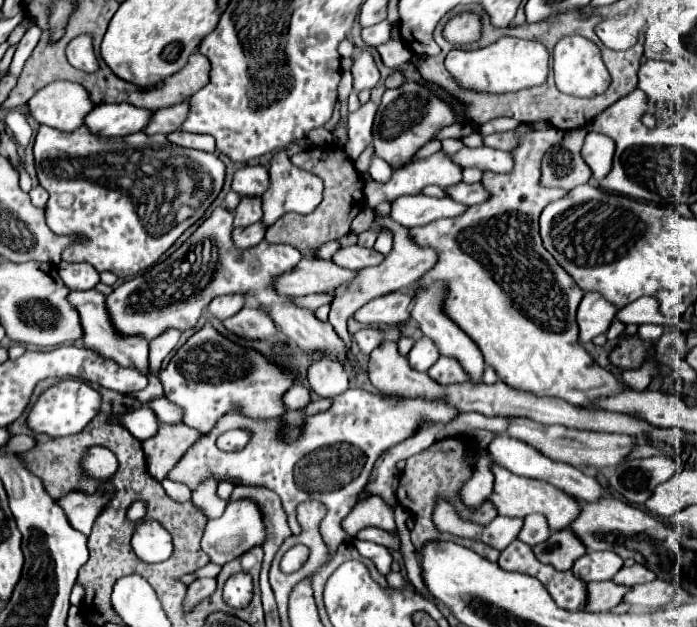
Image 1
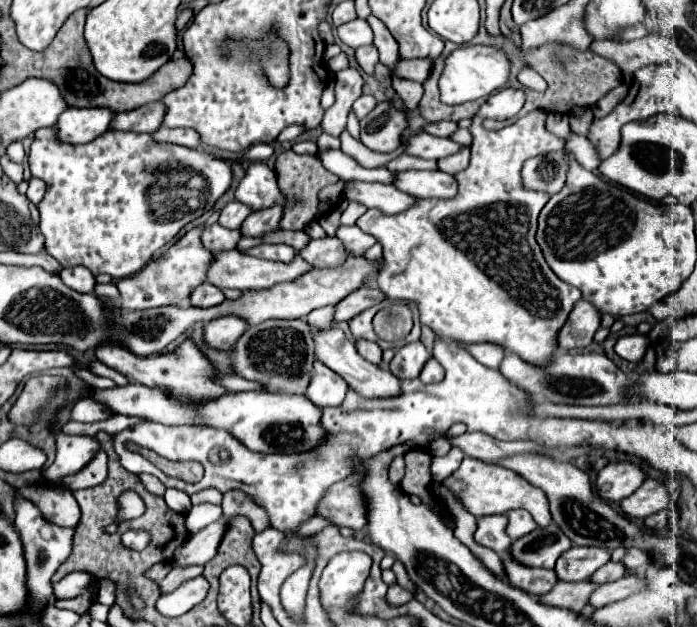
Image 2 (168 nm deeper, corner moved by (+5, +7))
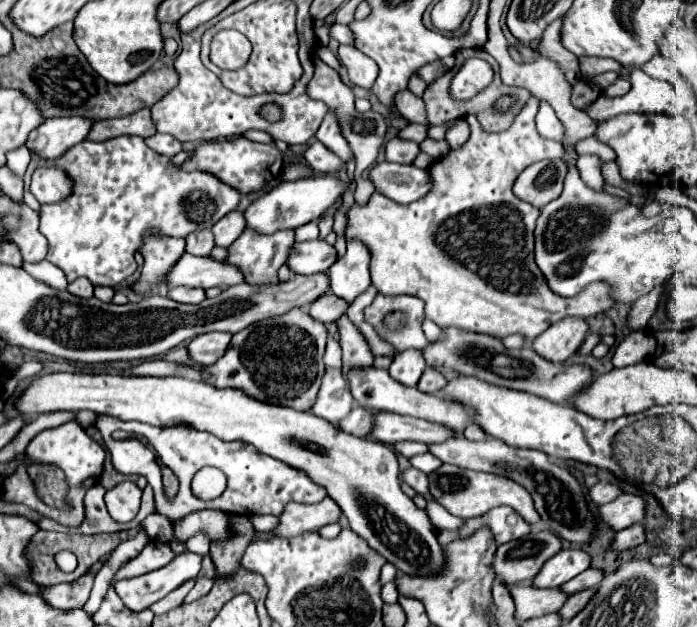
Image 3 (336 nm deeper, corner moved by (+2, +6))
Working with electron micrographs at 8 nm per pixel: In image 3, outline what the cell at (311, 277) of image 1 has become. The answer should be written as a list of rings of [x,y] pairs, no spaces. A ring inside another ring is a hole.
[[[184,253],[178,259],[176,267],[172,267],[172,271],[168,271],[168,275],[164,277],[166,287],[186,285],[200,289],[208,289],[208,287],[226,289],[238,283],[244,283],[244,277],[236,267],[224,265],[222,261],[214,261],[210,257],[196,257],[188,253]]]

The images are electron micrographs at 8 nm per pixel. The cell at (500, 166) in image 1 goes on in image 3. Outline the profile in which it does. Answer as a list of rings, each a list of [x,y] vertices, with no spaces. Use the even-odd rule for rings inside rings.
[[[398,137],[386,141],[386,145],[384,145],[386,161],[392,161],[392,163],[410,165],[418,153],[420,153],[418,143],[414,143],[414,141],[402,141]]]

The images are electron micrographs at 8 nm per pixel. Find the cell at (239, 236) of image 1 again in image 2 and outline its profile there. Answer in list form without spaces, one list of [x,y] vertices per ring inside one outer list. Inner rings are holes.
[[[219,222],[207,226],[205,232],[203,232],[203,236],[201,236],[205,248],[209,248],[209,250],[213,250],[213,252],[233,250],[241,238],[243,238],[241,230],[229,230],[229,228],[223,228]]]

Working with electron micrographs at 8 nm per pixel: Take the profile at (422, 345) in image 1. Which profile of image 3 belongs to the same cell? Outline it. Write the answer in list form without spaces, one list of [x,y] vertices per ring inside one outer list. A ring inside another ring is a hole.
[[[406,349],[394,357],[392,365],[388,367],[388,373],[398,383],[412,387],[418,383],[424,369],[426,369],[426,363],[424,363],[424,357],[420,355],[420,351],[418,349]]]

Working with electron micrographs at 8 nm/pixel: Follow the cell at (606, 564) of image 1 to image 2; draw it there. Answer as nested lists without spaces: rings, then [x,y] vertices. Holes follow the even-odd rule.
[[[571,546],[567,552],[563,552],[555,564],[555,572],[559,580],[589,580],[595,570],[599,570],[603,564],[611,560],[611,554],[605,548],[581,548]]]

